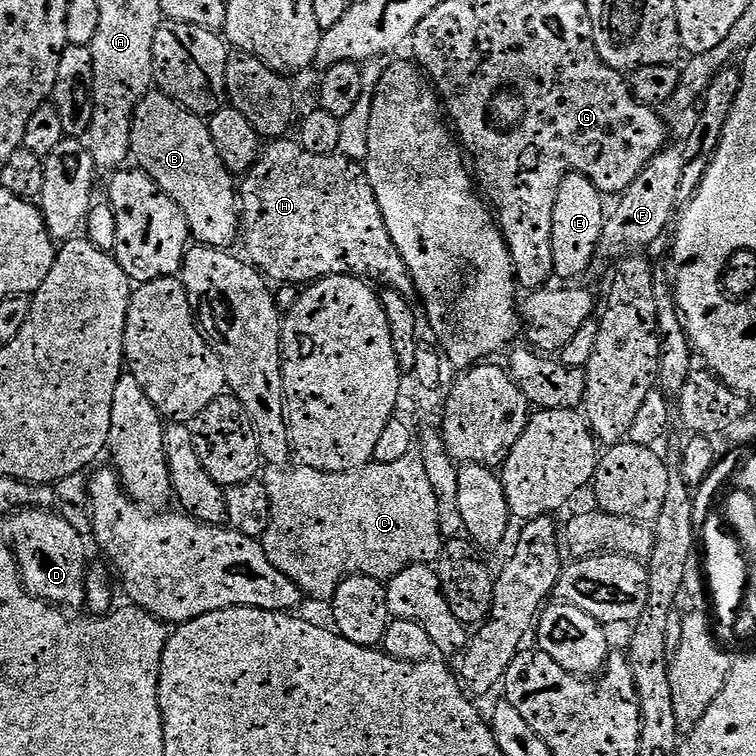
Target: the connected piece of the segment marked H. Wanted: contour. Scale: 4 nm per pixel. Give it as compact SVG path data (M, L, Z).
M276 138L269 144L272 145L263 149L255 167L243 177L244 185L241 183L238 188L242 205L242 244L244 240L252 267L260 269L272 282L281 280L284 284L307 286L327 276L355 276L381 289L392 288L406 297L415 297L412 276L386 228L367 167L341 154L314 154L292 138Z

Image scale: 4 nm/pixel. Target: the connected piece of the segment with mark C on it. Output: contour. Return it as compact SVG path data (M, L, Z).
M411 454L399 459L398 462L391 462L389 465L373 462L356 472L323 472L303 466L292 467L284 466L279 470L269 471L272 473L266 476L268 493L272 499L272 517L270 518L270 526L262 537L262 543L266 550L266 558L270 558L270 562L274 562L274 566L278 566L278 570L282 570L282 574L286 574L286 578L294 581L305 597L313 596L316 600L328 602L336 595L338 586L347 576L357 574L373 576L375 580L387 582L412 564L435 565L439 561L440 551L444 549L446 543L446 539L440 532L439 498L436 497L434 486L430 484L427 468L419 455Z

